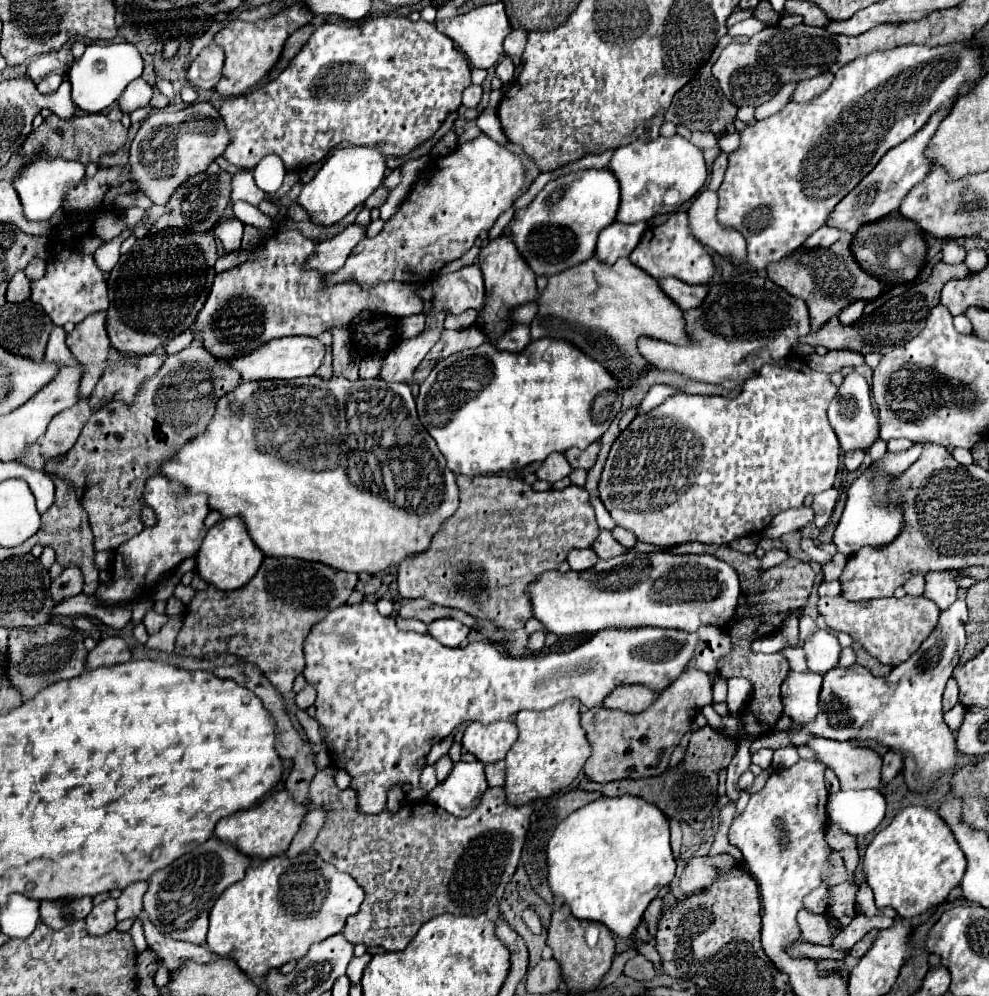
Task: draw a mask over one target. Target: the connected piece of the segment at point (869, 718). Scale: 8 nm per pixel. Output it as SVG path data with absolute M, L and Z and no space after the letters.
M956 600L950 608L940 612L938 624L934 632L922 642L920 650L912 654L906 662L894 666L890 676L886 678L876 678L872 672L868 672L864 666L854 664L850 668L834 668L824 674L822 682L822 692L820 692L820 712L816 716L814 724L808 724L800 730L794 730L790 734L790 740L794 746L806 746L810 736L818 738L830 738L830 740L850 740L850 742L880 742L886 744L888 748L900 750L904 754L904 776L906 784L910 790L922 792L928 786L932 786L944 772L954 772L958 750L956 750L956 740L952 736L952 730L944 724L942 718L942 694L946 688L946 682L952 676L952 670L958 666L964 644L966 644L966 634L964 634L964 624L968 620L966 612L966 602Z

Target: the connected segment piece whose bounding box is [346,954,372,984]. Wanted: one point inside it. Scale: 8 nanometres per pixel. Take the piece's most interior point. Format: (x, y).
(355, 968)

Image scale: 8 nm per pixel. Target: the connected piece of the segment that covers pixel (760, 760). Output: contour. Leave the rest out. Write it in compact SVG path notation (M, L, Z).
M760 748L760 750L752 756L752 762L758 764L760 768L770 768L770 764L772 764L772 754L774 754L772 748Z

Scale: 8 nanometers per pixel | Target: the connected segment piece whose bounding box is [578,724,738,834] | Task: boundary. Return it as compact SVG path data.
M704 726L700 730L696 730L690 738L688 750L684 760L676 766L676 768L668 768L662 776L654 776L654 778L642 778L642 780L618 780L618 782L610 782L610 784L596 784L592 780L582 778L578 782L580 790L588 790L588 792L600 792L604 796L640 796L648 802L652 802L654 806L658 806L668 818L676 818L680 822L686 822L694 834L698 834L704 828L706 818L712 814L714 806L716 806L716 798L718 798L718 772L722 768L728 768L730 760L734 758L738 750L738 738L726 736L724 732L716 732L712 726Z

